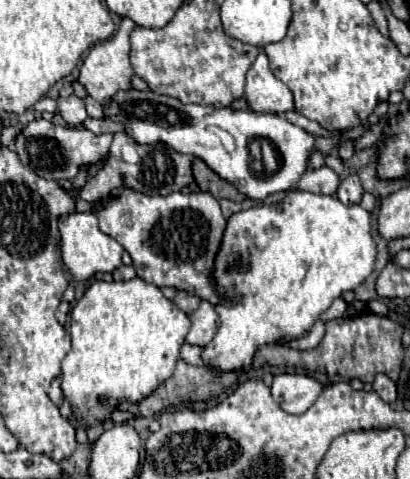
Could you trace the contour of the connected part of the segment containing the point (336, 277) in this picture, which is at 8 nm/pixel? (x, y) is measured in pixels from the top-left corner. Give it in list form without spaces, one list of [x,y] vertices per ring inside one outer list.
[[[289,190],[277,204],[247,208],[233,214],[227,220],[227,230],[213,268],[217,290],[227,292],[227,298],[221,306],[215,306],[221,326],[215,338],[203,348],[203,358],[219,372],[251,366],[257,346],[309,332],[319,314],[325,312],[341,292],[355,290],[373,272],[375,258],[377,244],[373,240],[371,214],[359,204],[345,206],[337,196]]]

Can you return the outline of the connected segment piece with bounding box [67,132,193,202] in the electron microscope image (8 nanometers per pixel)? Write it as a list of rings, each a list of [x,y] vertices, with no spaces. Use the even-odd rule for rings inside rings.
[[[117,132],[109,150],[109,160],[105,164],[105,168],[101,168],[93,178],[87,180],[87,184],[83,188],[71,188],[67,190],[69,196],[73,198],[81,198],[87,202],[95,202],[101,196],[107,196],[113,188],[117,188],[119,184],[125,184],[137,192],[143,194],[171,194],[177,192],[187,186],[193,176],[191,176],[191,162],[193,156],[181,154],[173,148],[169,148],[167,144],[137,144],[129,134],[125,132]]]

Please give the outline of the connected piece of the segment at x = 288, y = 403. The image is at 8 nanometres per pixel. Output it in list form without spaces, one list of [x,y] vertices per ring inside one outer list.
[[[279,374],[273,378],[271,394],[289,414],[303,414],[321,394],[323,386],[307,374]]]

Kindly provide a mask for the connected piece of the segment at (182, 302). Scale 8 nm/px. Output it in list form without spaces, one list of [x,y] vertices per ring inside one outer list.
[[[179,292],[179,294],[173,298],[173,302],[175,302],[185,314],[191,314],[191,312],[195,312],[195,310],[199,308],[201,298],[199,298],[199,296],[193,296],[193,294],[189,294],[189,292]]]

